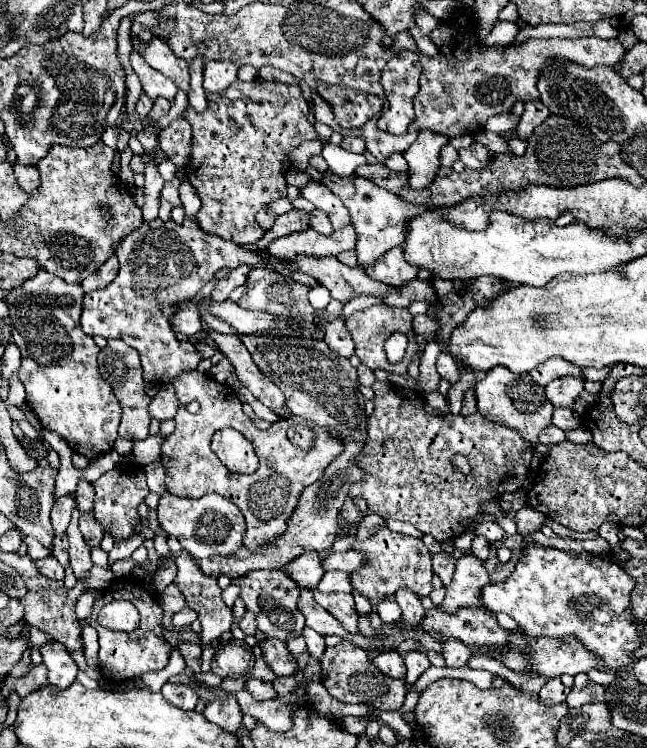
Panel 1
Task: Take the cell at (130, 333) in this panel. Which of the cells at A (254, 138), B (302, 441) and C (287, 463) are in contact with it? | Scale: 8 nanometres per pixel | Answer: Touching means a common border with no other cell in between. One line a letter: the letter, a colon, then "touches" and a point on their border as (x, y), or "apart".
A: touches (197, 220)
B: apart
C: touches (182, 373)

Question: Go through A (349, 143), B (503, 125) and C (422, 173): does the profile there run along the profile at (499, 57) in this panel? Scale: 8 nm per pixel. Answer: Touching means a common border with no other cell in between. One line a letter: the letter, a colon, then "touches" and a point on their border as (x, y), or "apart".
A: touches (359, 137)
B: touches (493, 116)
C: touches (428, 130)

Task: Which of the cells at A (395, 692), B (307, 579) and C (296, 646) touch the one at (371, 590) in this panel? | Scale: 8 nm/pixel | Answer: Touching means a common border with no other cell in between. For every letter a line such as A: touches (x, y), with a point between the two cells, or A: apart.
A: apart
B: apart
C: apart

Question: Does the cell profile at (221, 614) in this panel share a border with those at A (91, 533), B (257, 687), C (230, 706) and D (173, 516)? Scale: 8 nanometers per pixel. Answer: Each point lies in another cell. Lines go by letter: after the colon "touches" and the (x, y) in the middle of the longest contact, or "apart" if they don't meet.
A: apart
B: apart
C: apart
D: touches (189, 552)

